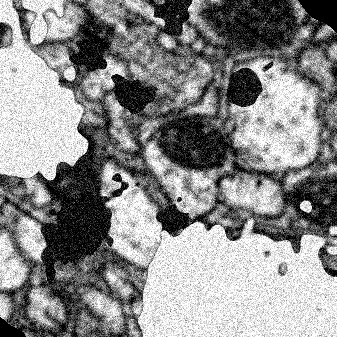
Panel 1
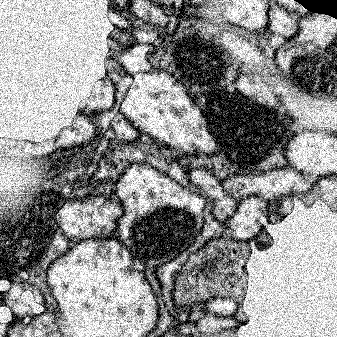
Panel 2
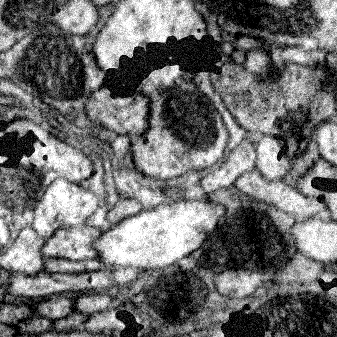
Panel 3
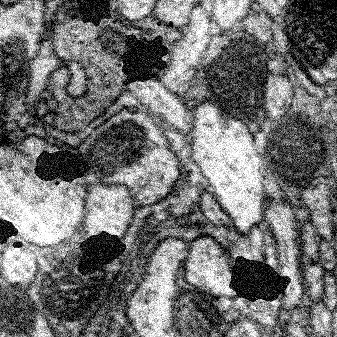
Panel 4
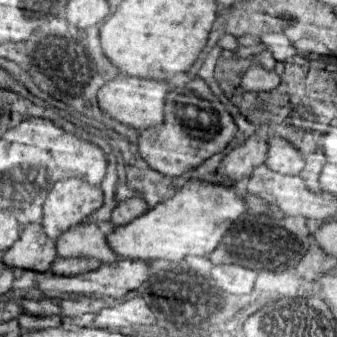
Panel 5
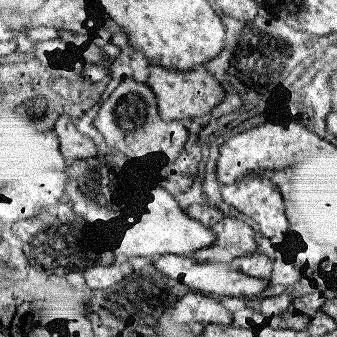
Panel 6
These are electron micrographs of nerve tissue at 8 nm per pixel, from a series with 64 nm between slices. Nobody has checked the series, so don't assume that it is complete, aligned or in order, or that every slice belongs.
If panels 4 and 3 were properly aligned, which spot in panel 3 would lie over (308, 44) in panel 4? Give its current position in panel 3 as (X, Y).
(285, 315)

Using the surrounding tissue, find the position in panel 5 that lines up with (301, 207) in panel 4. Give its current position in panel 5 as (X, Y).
(122, 299)

